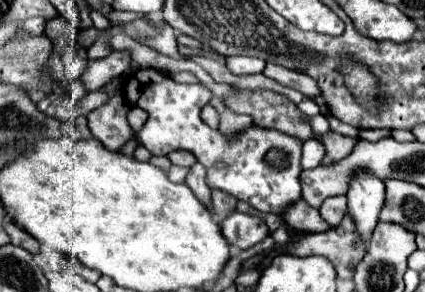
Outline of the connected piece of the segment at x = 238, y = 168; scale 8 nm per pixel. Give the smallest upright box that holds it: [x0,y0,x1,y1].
[125,68,303,214]

